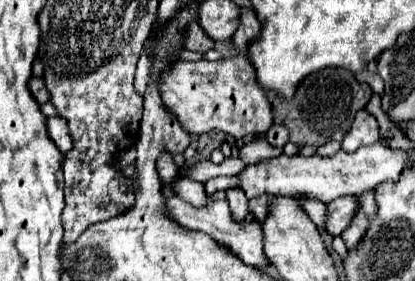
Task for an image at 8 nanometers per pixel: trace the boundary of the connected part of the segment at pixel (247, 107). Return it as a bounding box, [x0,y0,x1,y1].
[160,55,274,137]

